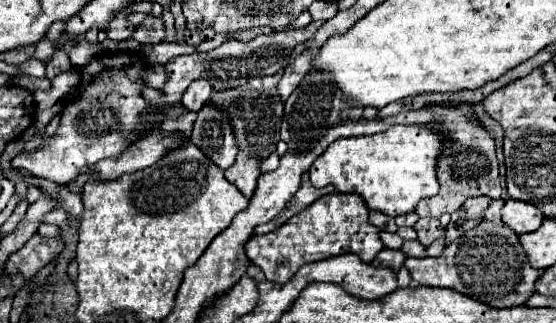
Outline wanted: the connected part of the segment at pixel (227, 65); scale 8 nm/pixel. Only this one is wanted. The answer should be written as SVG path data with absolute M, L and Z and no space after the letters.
M321 20L317 22L311 22L309 26L305 28L299 28L299 30L289 30L289 32L275 32L275 34L259 34L257 38L249 40L249 42L239 42L239 40L229 40L225 44L221 44L219 48L215 50L209 50L205 54L189 54L189 56L177 56L173 58L171 62L167 62L167 74L169 74L169 80L167 84L163 86L163 92L165 92L165 100L163 102L149 102L149 106L161 110L165 106L171 106L171 104L177 104L181 102L181 96L183 92L187 90L187 86L197 80L197 78L207 78L211 80L211 86L215 90L225 90L225 88L237 88L237 86L245 86L247 82L251 82L253 78L261 78L261 76L267 76L267 74L275 74L279 68L285 68L287 66L287 60L289 60L289 54L291 50L309 40L319 28L321 28Z

